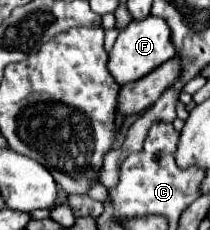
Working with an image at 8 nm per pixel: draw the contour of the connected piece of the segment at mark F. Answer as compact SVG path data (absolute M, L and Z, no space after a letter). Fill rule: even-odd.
M147 17L143 21L129 23L125 29L121 29L113 49L109 51L107 71L111 73L111 77L119 85L123 85L123 83L137 81L137 79L145 77L155 67L169 61L173 55L175 55L175 47L171 43L171 31L169 31L167 23L163 19L159 19L159 17Z

